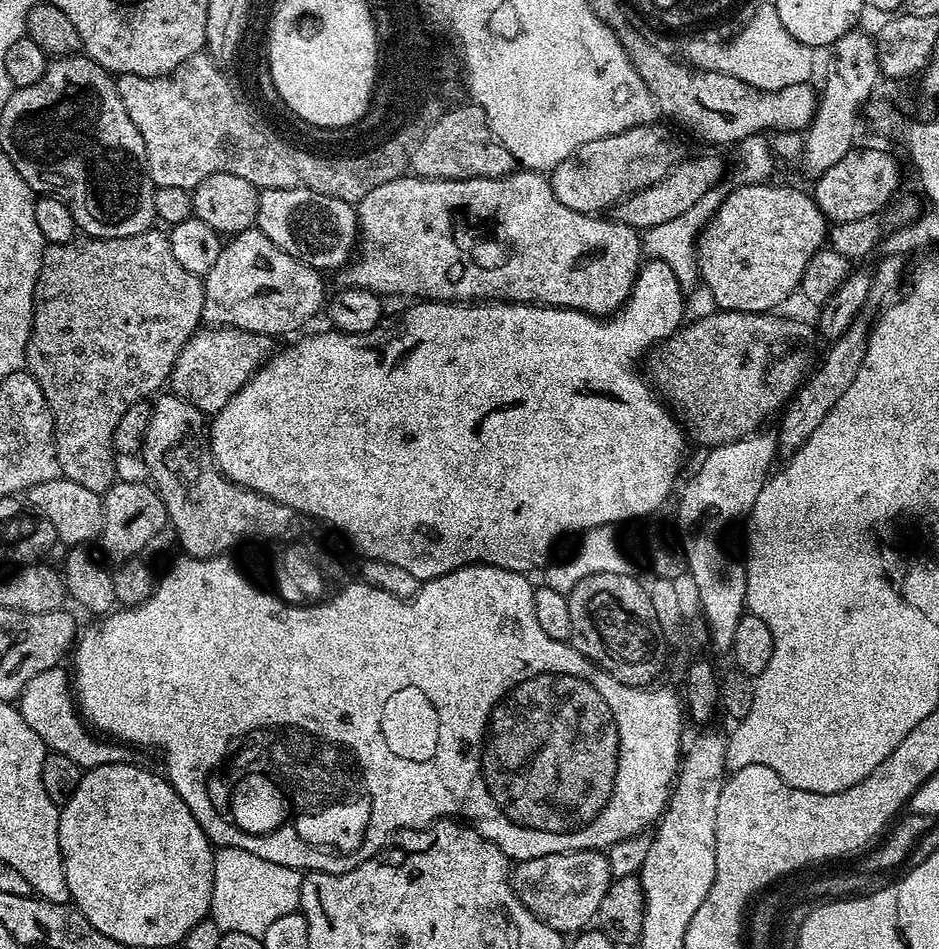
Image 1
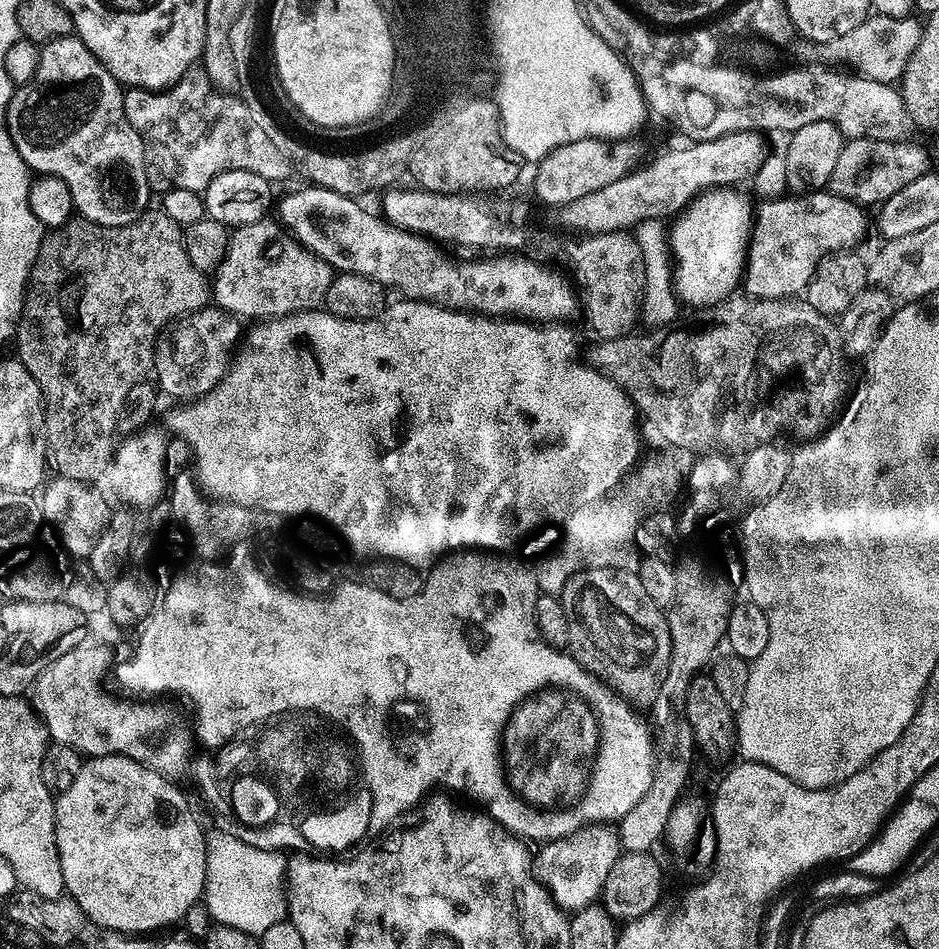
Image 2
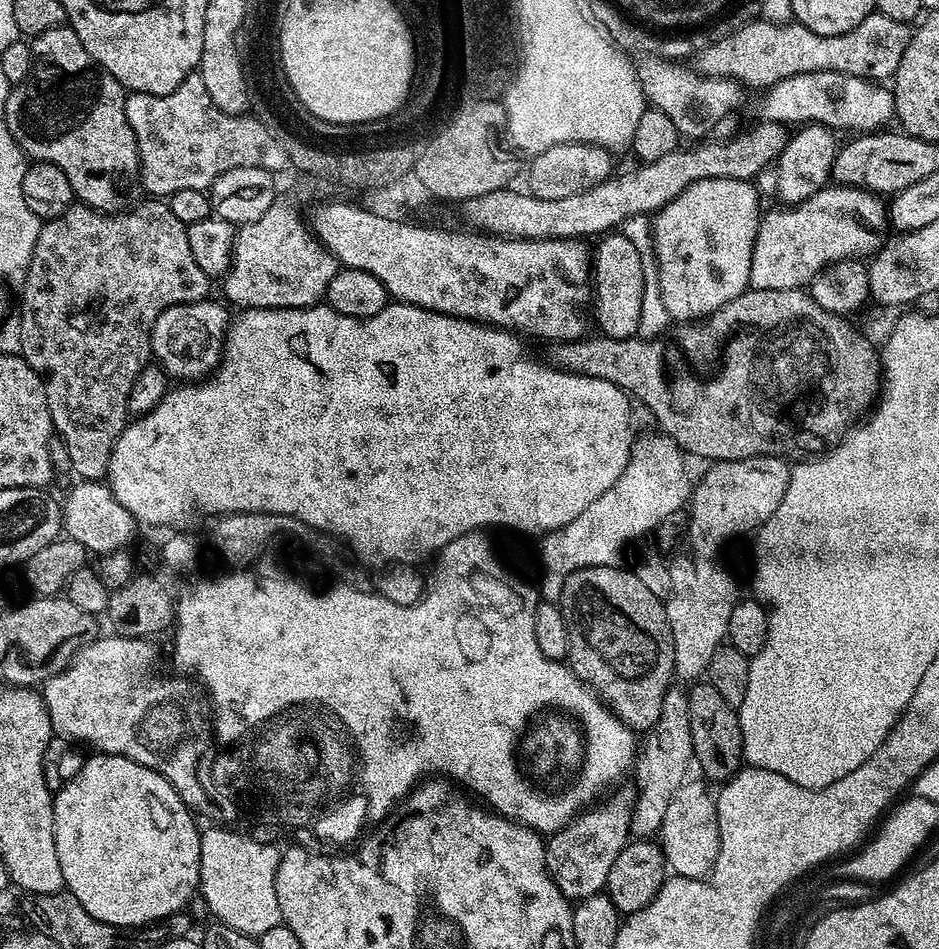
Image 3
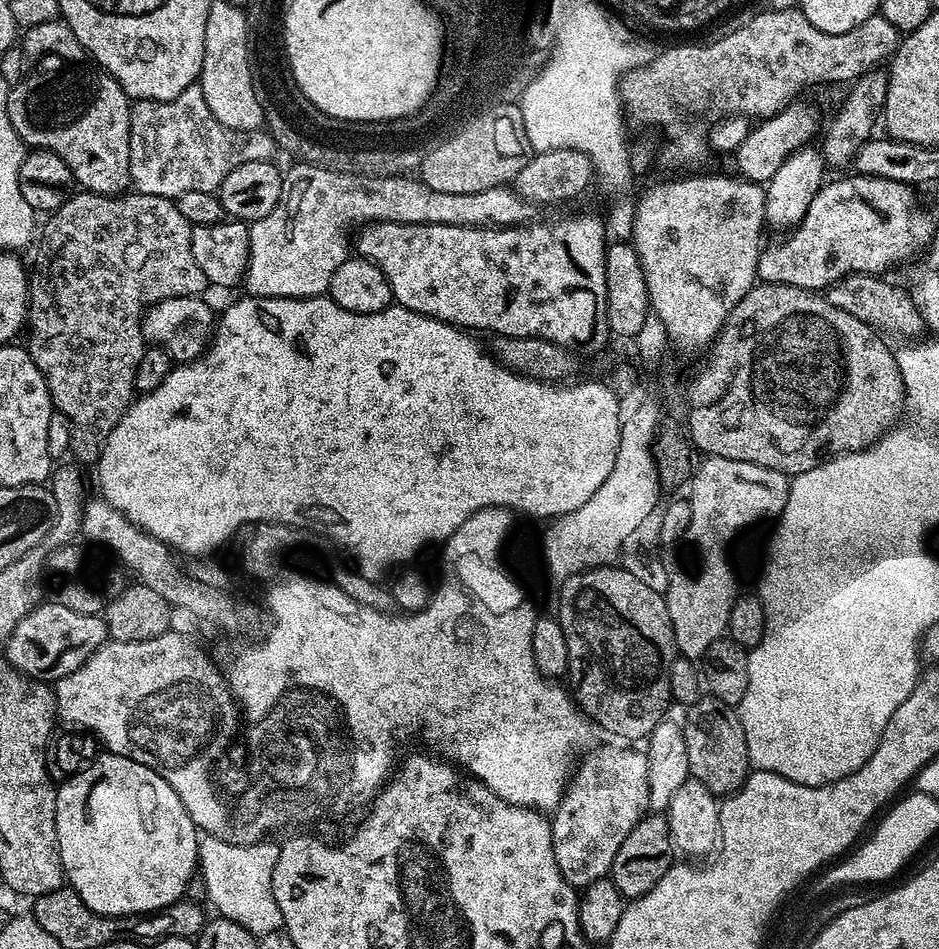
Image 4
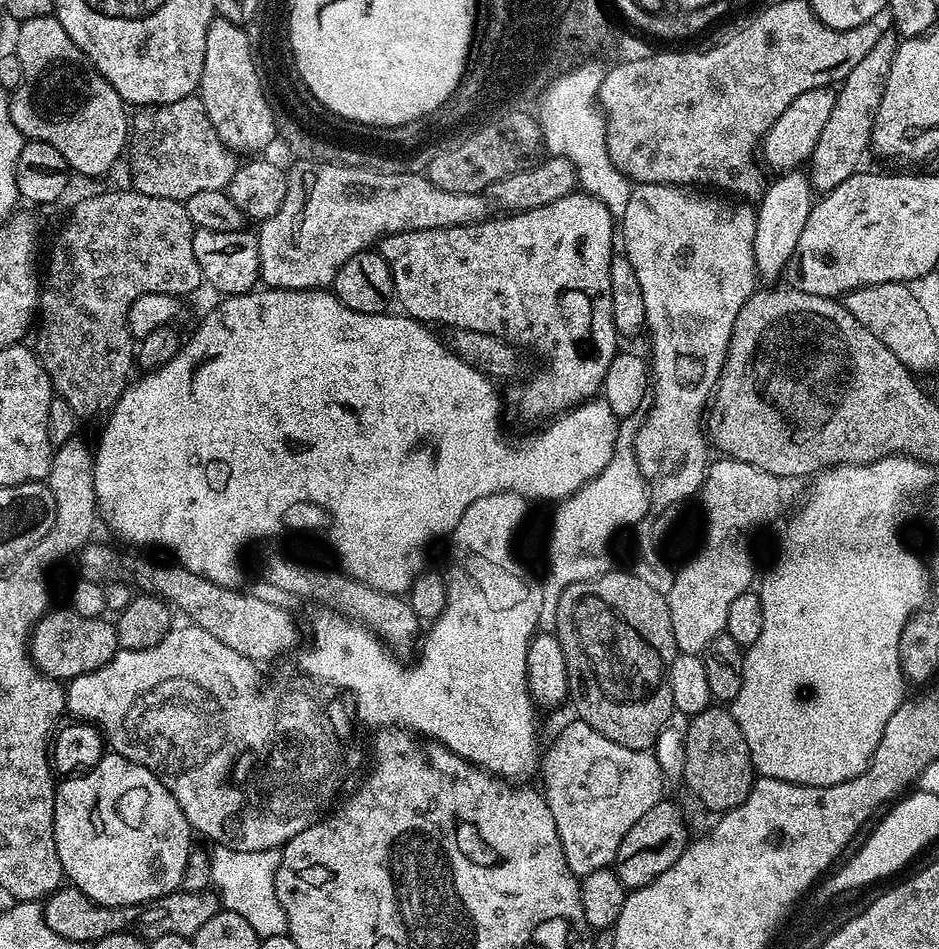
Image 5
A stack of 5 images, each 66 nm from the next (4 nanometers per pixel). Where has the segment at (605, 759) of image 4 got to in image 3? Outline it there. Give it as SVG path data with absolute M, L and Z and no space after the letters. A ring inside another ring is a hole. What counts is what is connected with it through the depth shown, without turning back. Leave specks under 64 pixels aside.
M616 796L605 804L599 804L580 812L576 819L559 832L551 833L546 840L548 872L552 875L552 881L559 886L560 893L572 902L605 891L610 866L614 865L619 852L630 843L633 805L629 798Z

